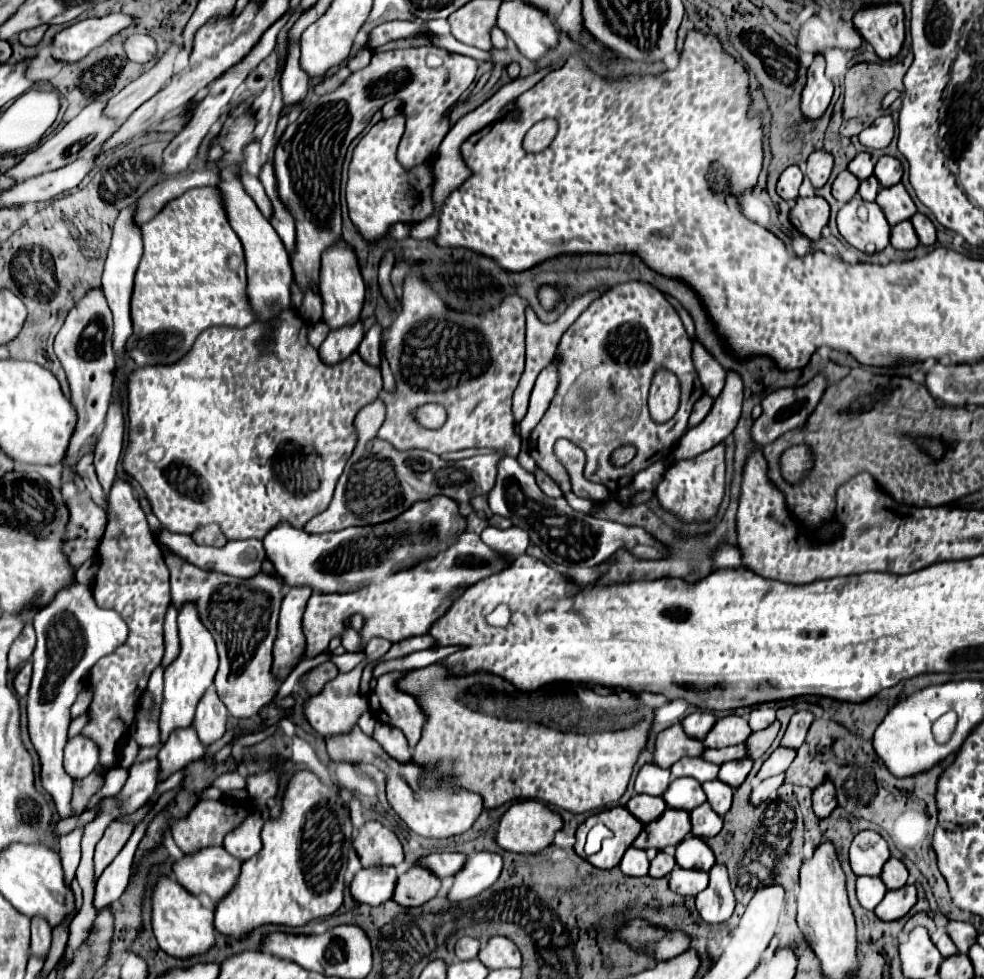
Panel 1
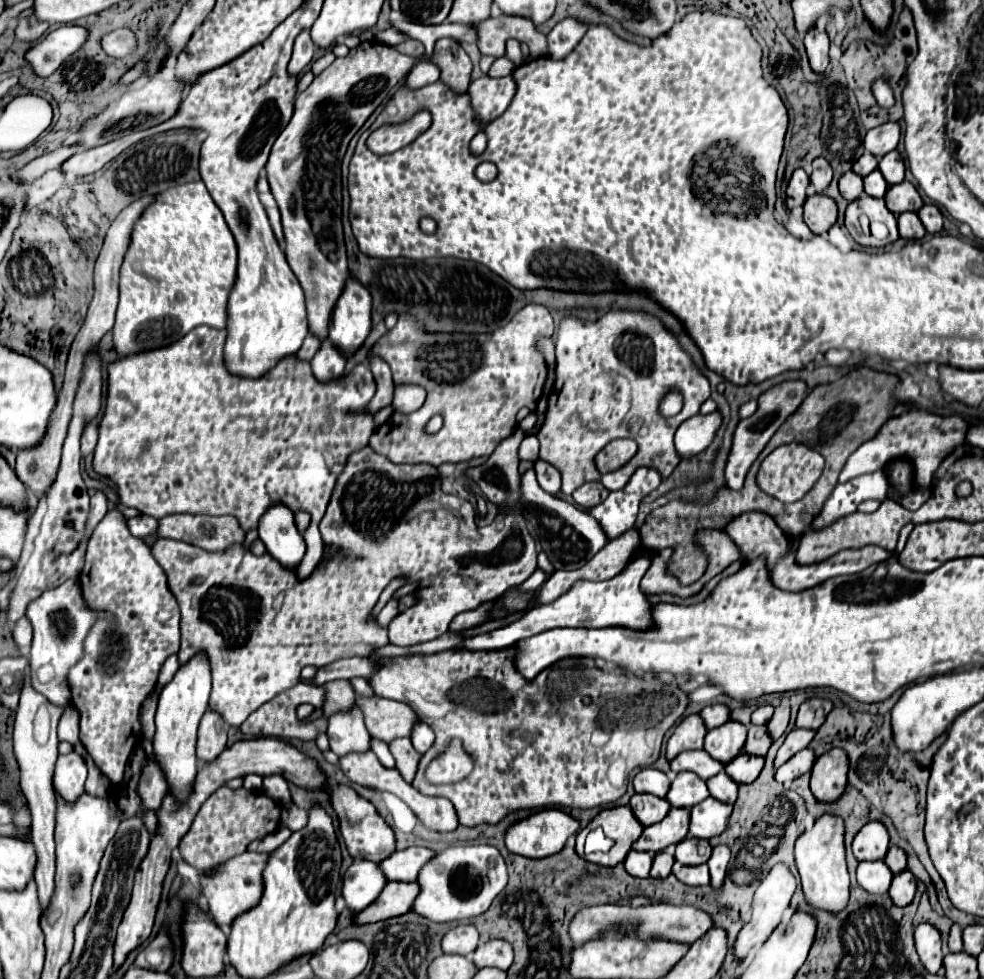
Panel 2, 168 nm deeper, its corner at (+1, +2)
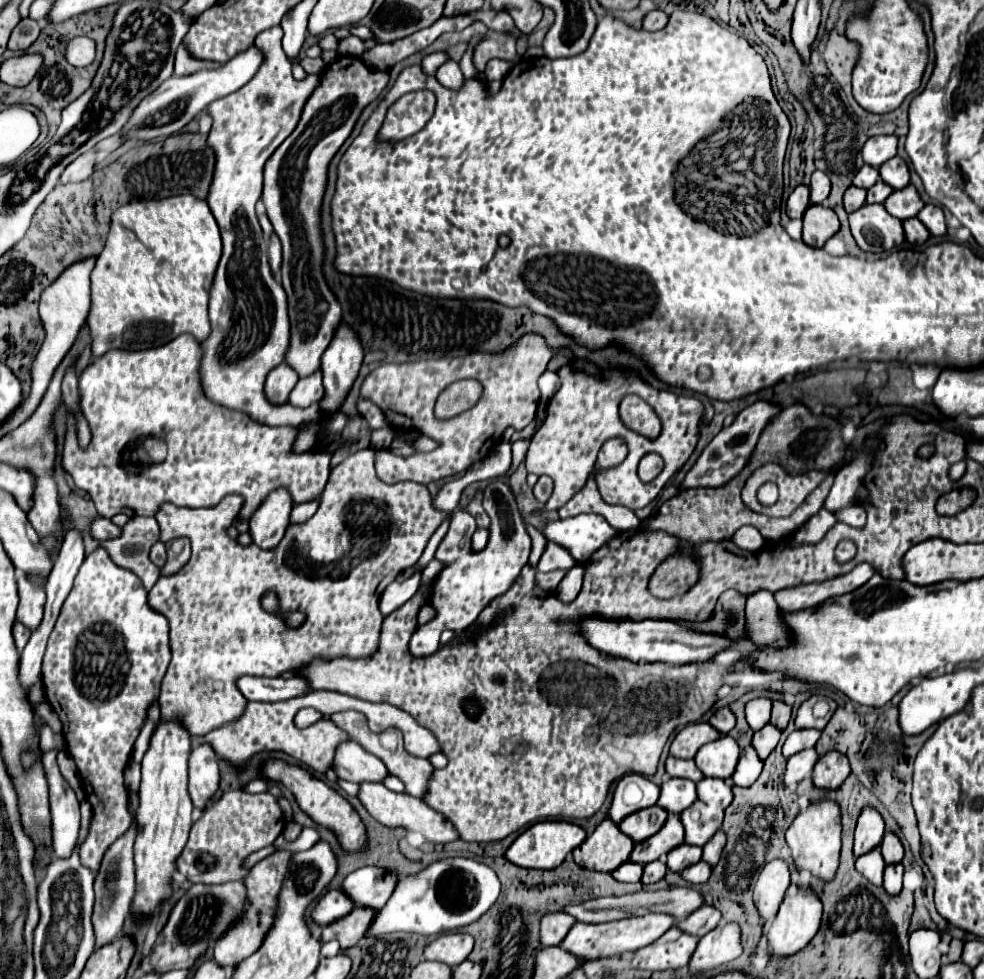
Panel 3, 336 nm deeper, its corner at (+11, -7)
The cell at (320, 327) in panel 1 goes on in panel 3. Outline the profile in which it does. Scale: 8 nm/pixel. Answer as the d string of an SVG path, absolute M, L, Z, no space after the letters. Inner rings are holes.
M286 364L276 366L276 374L272 370L272 374L268 374L268 382L264 384L266 398L272 404L284 404L298 380L300 380L300 376L296 376L294 370L290 370L290 366L286 366Z

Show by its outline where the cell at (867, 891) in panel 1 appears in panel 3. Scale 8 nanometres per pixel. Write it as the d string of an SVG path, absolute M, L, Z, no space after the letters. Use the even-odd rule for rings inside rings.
M872 850L856 860L856 870L860 876L864 876L870 884L882 886L882 872L884 872L884 858L880 850Z

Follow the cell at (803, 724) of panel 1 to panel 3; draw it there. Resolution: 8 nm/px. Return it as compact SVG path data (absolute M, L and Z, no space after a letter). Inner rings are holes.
M816 696L810 698L810 700L806 700L806 702L798 708L798 712L796 712L796 720L794 720L796 728L816 728L816 730L822 730L822 728L826 726L830 714L828 714L826 718L816 720L816 718L812 716L812 706L814 706L814 702L816 702Z

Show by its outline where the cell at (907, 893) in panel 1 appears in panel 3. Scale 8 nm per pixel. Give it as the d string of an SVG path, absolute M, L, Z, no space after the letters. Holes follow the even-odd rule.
M902 864L886 866L884 870L884 890L892 896L898 896L902 890Z

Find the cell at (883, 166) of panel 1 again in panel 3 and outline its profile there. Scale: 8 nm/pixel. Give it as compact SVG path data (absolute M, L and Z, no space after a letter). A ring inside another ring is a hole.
M894 156L890 158L888 162L884 162L880 168L880 178L894 190L900 190L904 186L908 186L908 180L910 180L910 174L908 174L908 166L904 164L902 158Z

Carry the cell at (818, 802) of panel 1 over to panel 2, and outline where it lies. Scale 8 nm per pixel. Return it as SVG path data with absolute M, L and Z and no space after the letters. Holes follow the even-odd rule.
M832 749L820 755L812 769L810 789L820 801L836 801L848 783L848 757L844 749Z

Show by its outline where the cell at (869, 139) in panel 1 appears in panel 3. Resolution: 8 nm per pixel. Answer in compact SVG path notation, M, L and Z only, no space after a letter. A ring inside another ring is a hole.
M872 136L866 140L862 148L862 158L872 168L878 168L880 164L896 156L896 144L898 144L896 136Z

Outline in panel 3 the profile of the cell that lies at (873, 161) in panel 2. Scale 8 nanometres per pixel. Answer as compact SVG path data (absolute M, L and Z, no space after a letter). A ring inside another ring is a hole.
M864 164L864 166L858 170L858 174L854 176L852 184L854 184L856 188L870 188L876 180L878 180L878 170L872 168L872 166L868 166L868 164Z

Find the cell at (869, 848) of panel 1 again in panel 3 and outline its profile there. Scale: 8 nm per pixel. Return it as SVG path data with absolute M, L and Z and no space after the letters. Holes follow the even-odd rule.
M864 808L854 834L854 856L868 854L870 850L878 848L884 838L884 820L874 808Z

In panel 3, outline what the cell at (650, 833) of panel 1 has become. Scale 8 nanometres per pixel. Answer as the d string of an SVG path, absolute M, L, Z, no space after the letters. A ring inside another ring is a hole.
M670 814L660 832L656 832L648 840L634 846L634 850L630 854L630 862L638 862L638 864L654 862L662 854L668 854L670 850L674 850L680 844L684 844L684 826L680 822L680 816Z

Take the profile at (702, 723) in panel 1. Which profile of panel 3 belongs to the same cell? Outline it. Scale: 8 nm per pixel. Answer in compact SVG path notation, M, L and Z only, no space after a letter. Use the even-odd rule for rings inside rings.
M718 708L718 710L710 716L708 724L714 726L720 734L728 734L728 732L734 728L736 718L734 718L734 714L730 712L730 708Z

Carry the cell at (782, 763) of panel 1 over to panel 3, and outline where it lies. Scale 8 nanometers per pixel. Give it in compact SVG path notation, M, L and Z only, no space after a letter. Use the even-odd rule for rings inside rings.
M794 730L782 746L782 756L790 758L792 754L796 754L804 748L812 748L818 742L818 738L820 738L818 730Z

